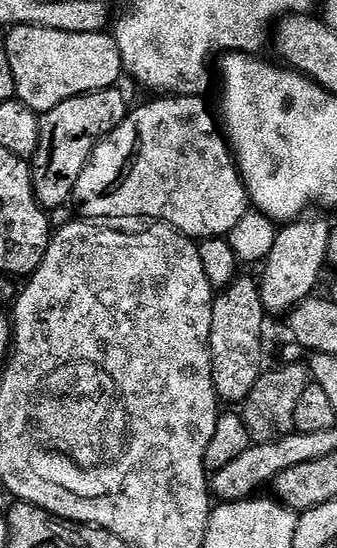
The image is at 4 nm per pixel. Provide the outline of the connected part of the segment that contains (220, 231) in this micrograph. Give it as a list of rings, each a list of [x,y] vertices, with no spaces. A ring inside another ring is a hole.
[[[166,94],[154,98],[151,104],[140,105],[135,112],[127,111],[124,122],[99,140],[88,166],[84,166],[84,174],[80,174],[80,182],[76,182],[72,204],[77,215],[90,222],[138,220],[147,216],[147,221],[161,222],[191,238],[229,237],[232,226],[248,210],[246,183],[238,173],[238,161],[223,129],[206,102],[200,96]]]

